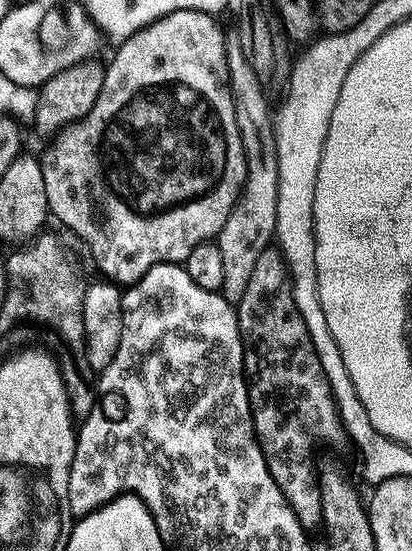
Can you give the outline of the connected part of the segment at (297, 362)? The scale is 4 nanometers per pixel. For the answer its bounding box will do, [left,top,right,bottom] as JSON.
[236,247,348,531]

